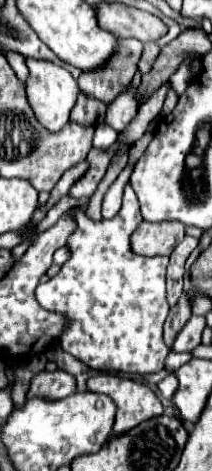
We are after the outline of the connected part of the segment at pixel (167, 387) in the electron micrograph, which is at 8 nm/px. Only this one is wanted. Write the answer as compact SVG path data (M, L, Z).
M168 375L164 381L160 381L160 383L158 383L158 389L160 389L160 393L162 393L162 397L164 397L166 401L172 401L172 397L174 397L174 393L176 393L176 389L178 389L178 379L176 379L176 375Z

